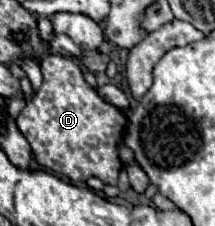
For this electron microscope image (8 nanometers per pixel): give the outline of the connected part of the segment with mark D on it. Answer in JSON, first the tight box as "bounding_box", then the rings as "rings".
{"bounding_box":[16,53,128,185],"rings":[[[50,53],[40,61],[40,67],[44,77],[42,87],[16,119],[36,161],[68,177],[74,185],[82,185],[90,175],[102,179],[106,185],[116,185],[120,169],[118,143],[128,127],[126,115],[118,107],[106,103],[96,89],[84,81],[82,69],[70,57]]]}

